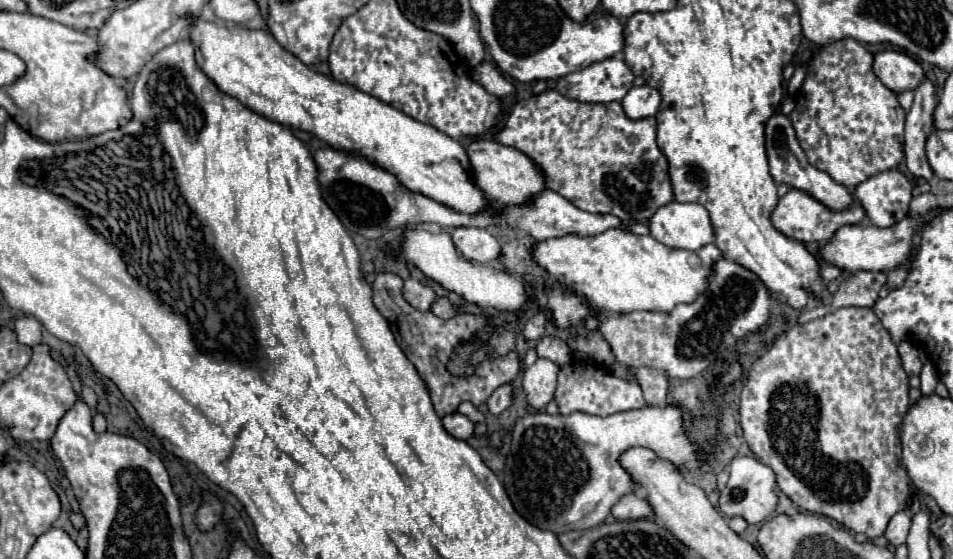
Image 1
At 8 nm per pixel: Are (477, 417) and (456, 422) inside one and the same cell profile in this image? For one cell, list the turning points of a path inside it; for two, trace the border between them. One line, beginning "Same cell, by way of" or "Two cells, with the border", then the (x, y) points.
Two cells, with the border (458, 410), (459, 412), (462, 412), (464, 415), (466, 415), (466, 417), (469, 417), (475, 424)

